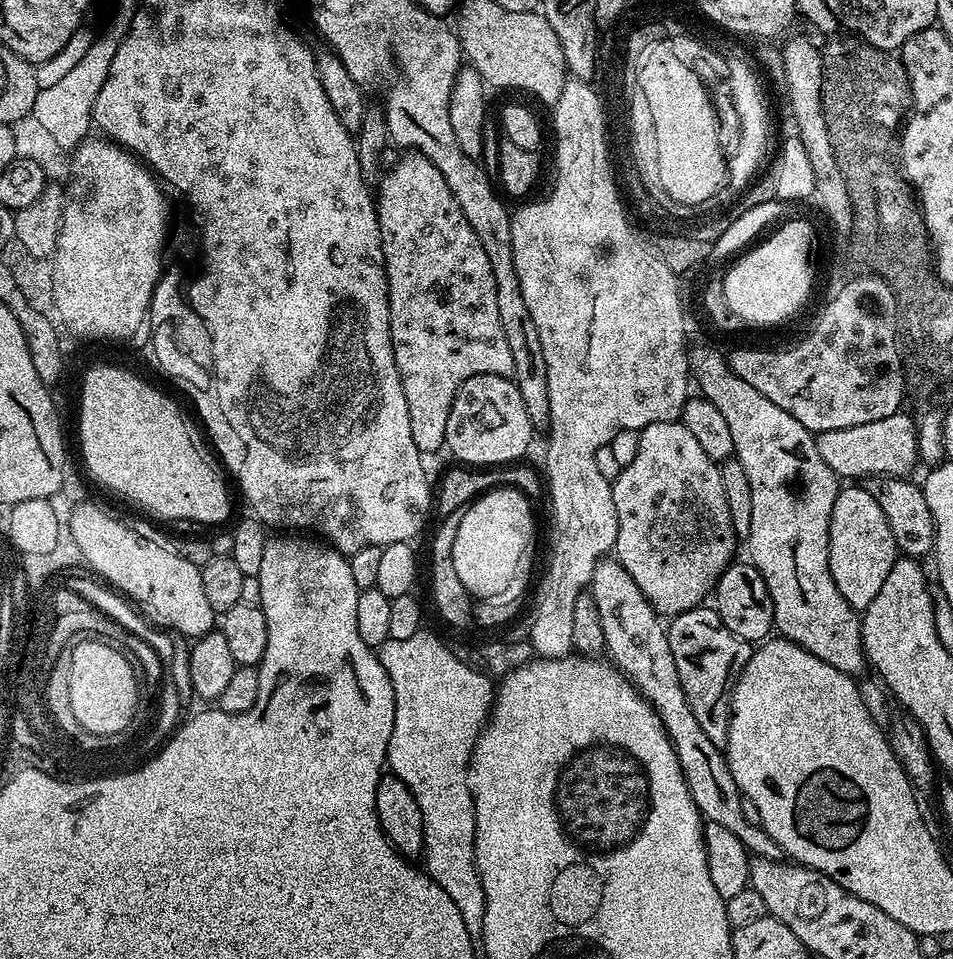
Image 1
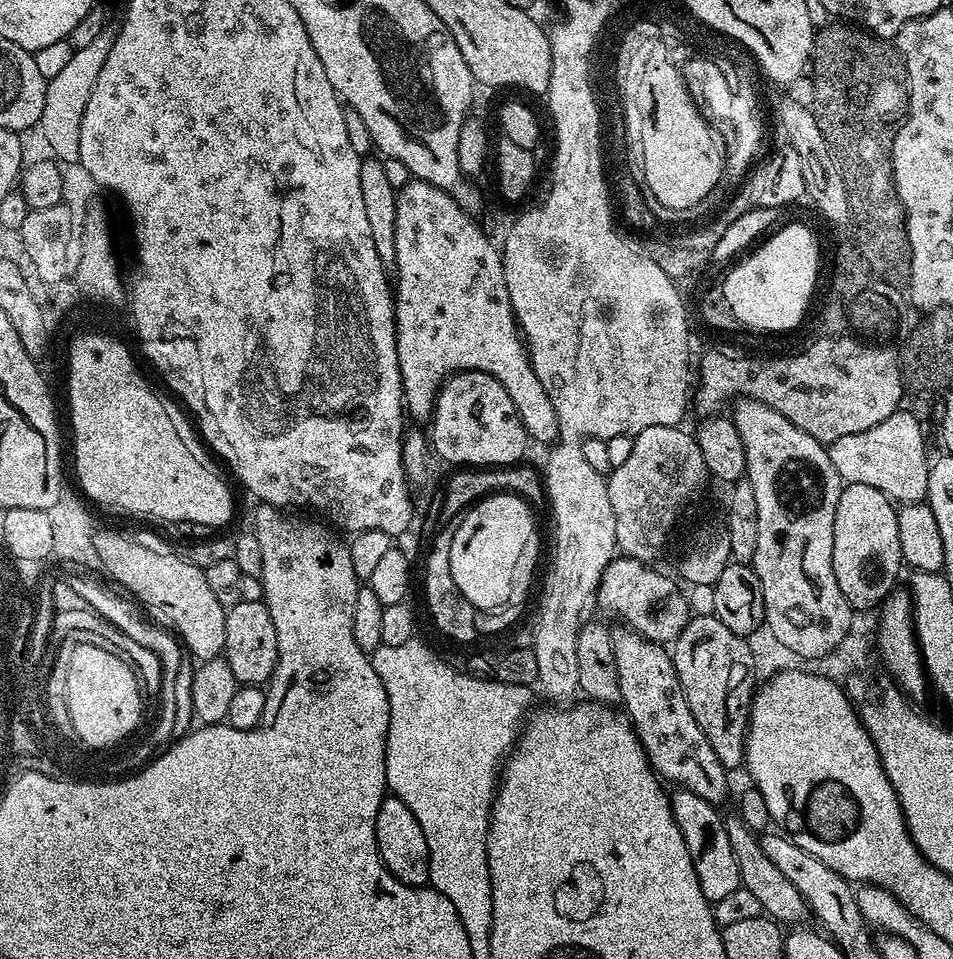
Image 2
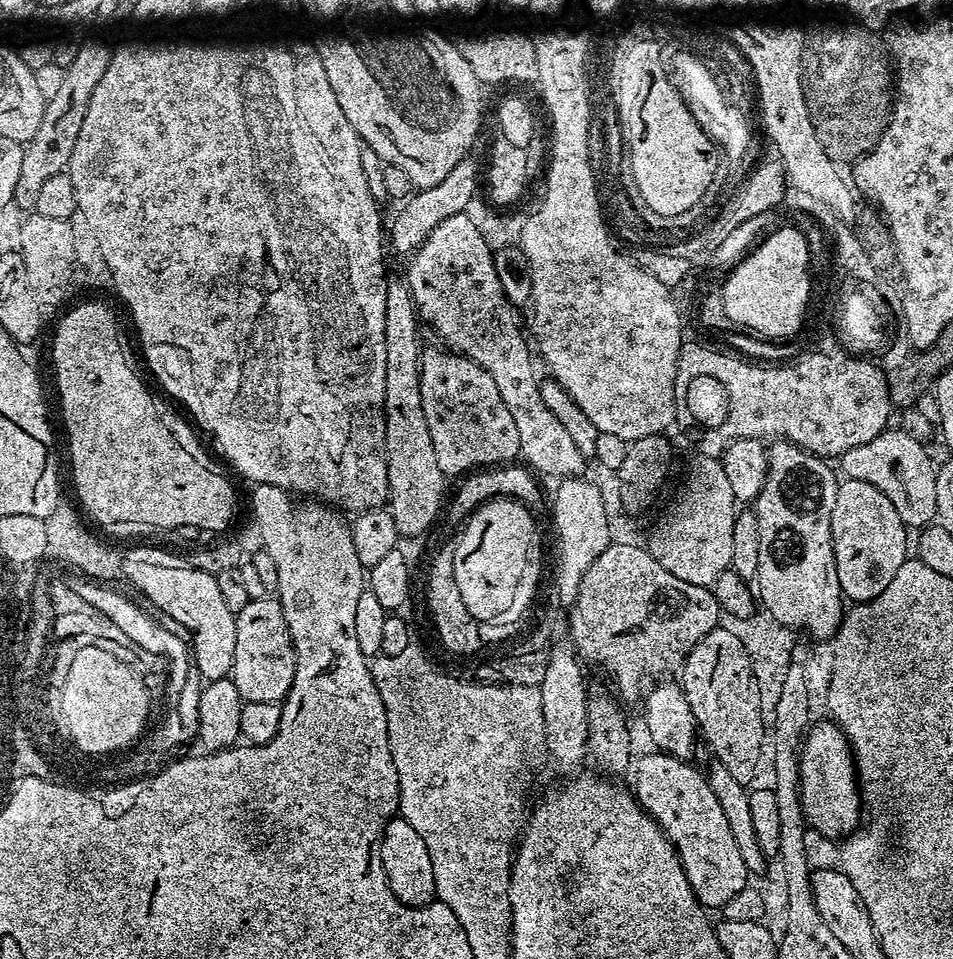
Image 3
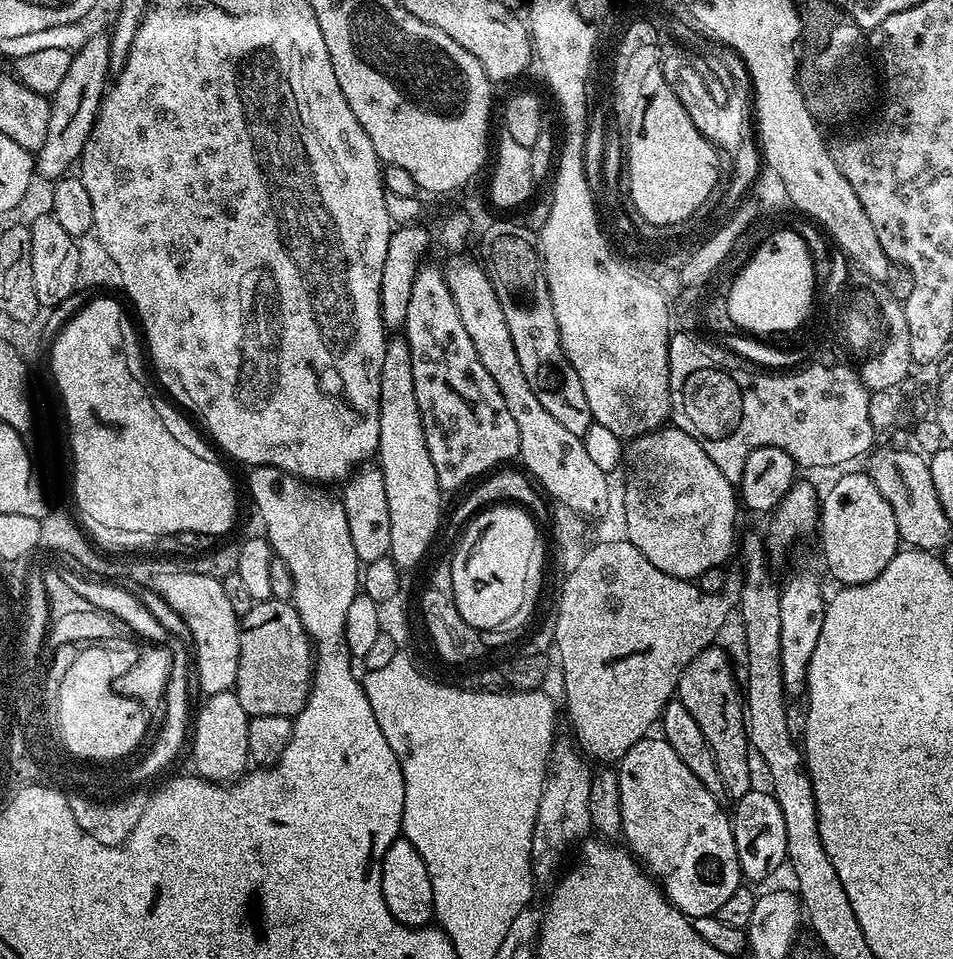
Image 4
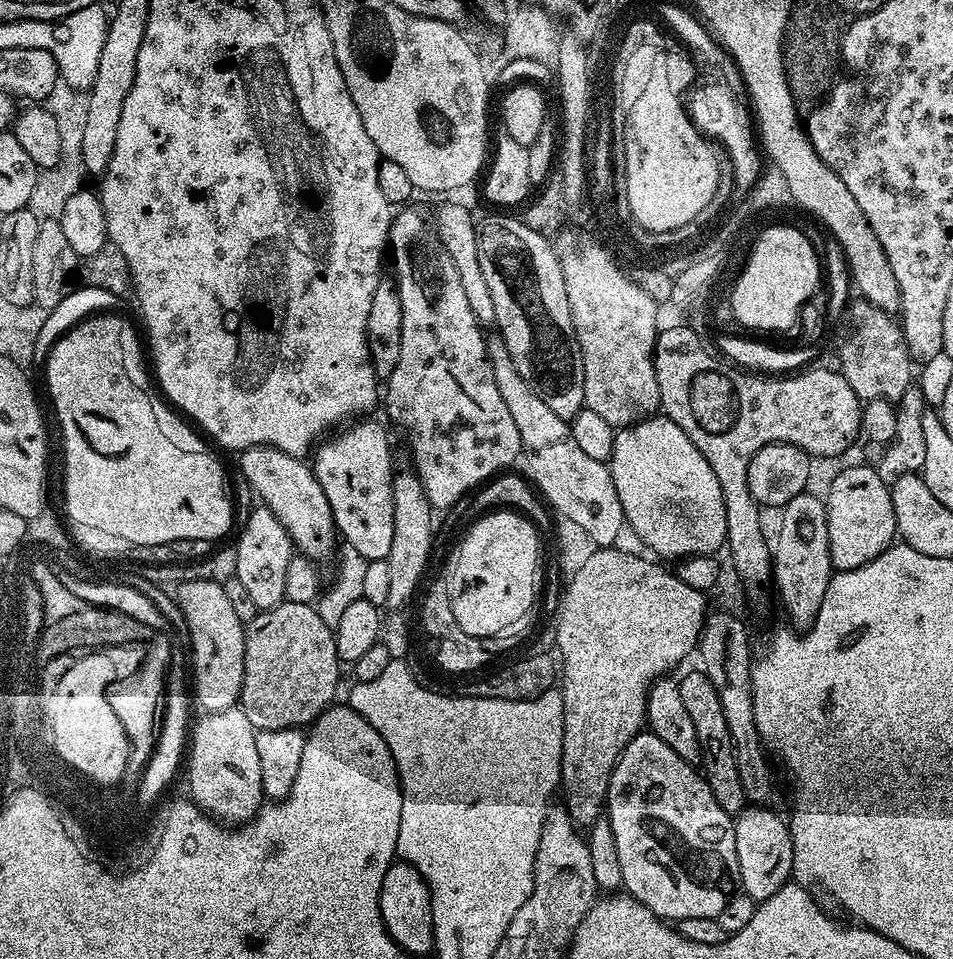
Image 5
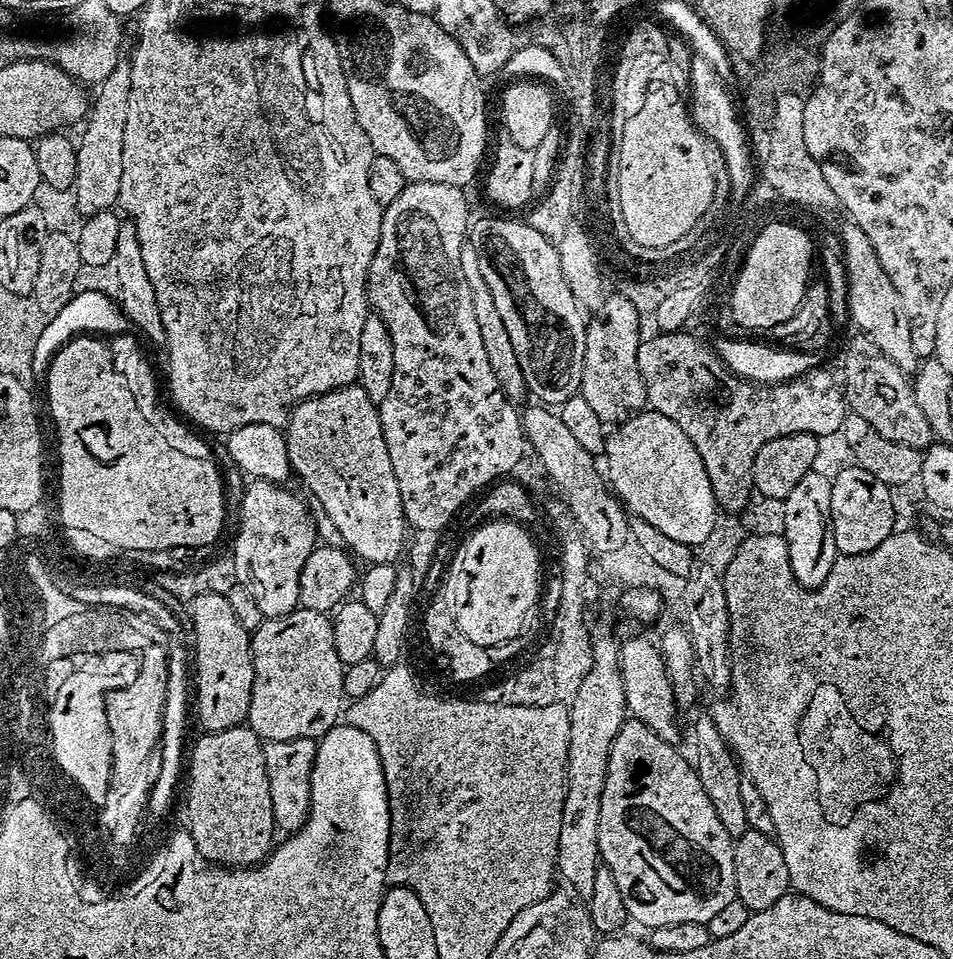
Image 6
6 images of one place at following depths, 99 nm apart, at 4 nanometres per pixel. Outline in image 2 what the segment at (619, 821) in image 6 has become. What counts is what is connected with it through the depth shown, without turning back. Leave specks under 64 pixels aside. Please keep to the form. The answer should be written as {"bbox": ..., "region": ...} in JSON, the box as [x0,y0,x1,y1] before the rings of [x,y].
{"bbox":[670,790,741,902],"region":[[[683,790],[673,791],[670,799],[672,813],[682,830],[682,838],[686,838],[686,850],[690,850],[690,858],[694,862],[702,894],[709,902],[726,898],[726,894],[741,887],[741,882],[734,850],[730,850],[730,838],[724,825],[725,817],[720,816],[721,809],[706,802],[704,798],[698,798],[698,794]]]}

